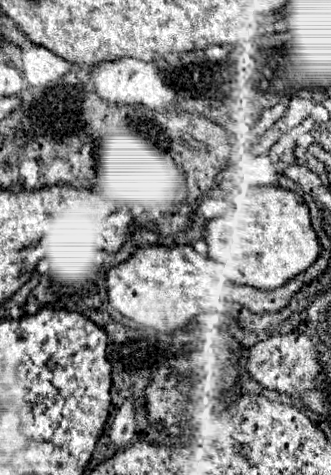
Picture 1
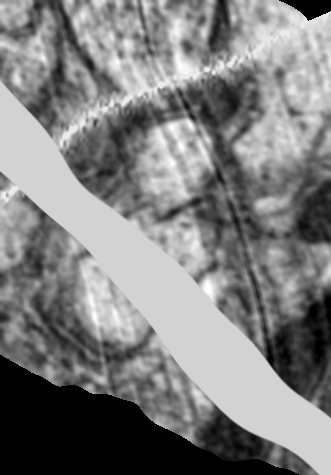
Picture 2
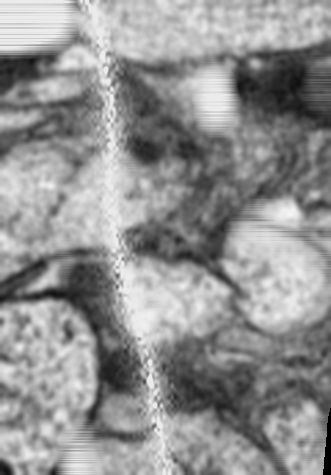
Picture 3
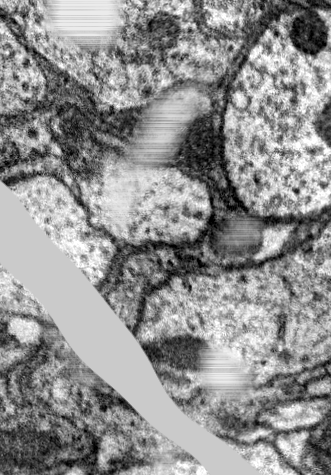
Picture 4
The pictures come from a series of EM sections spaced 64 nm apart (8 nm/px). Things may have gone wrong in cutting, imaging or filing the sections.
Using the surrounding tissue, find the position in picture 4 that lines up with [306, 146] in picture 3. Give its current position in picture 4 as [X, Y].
[22, 397]

